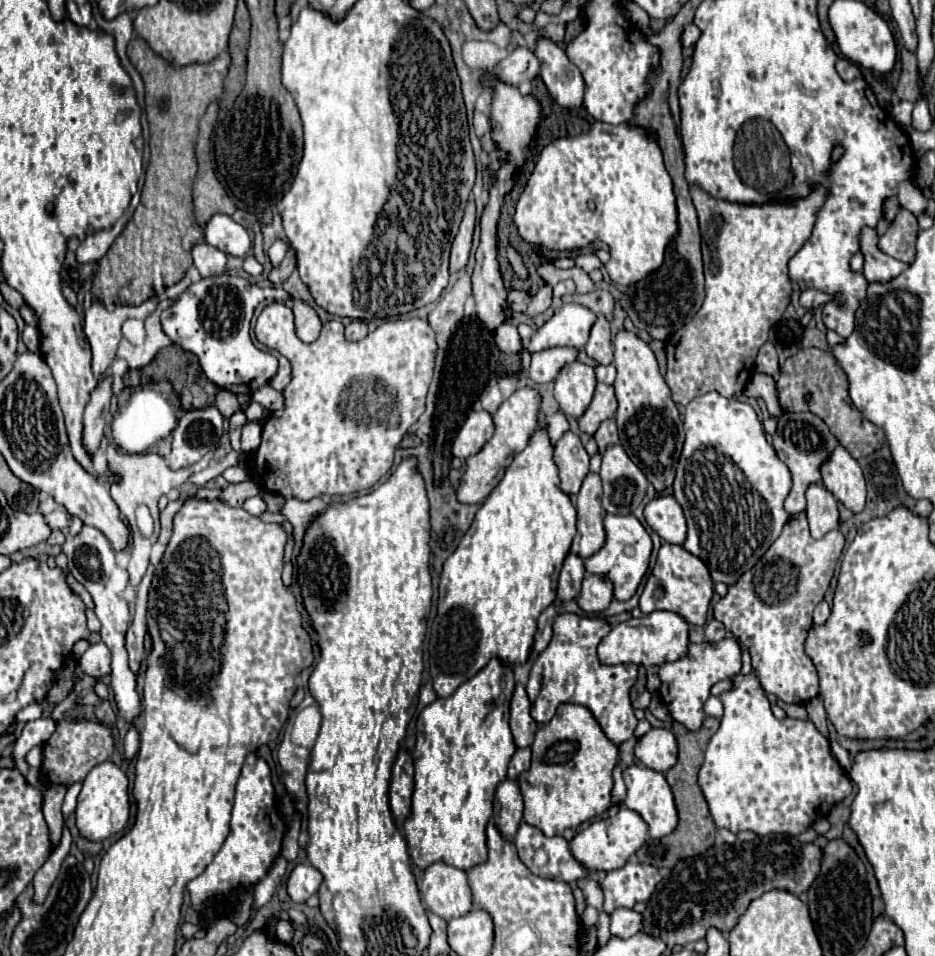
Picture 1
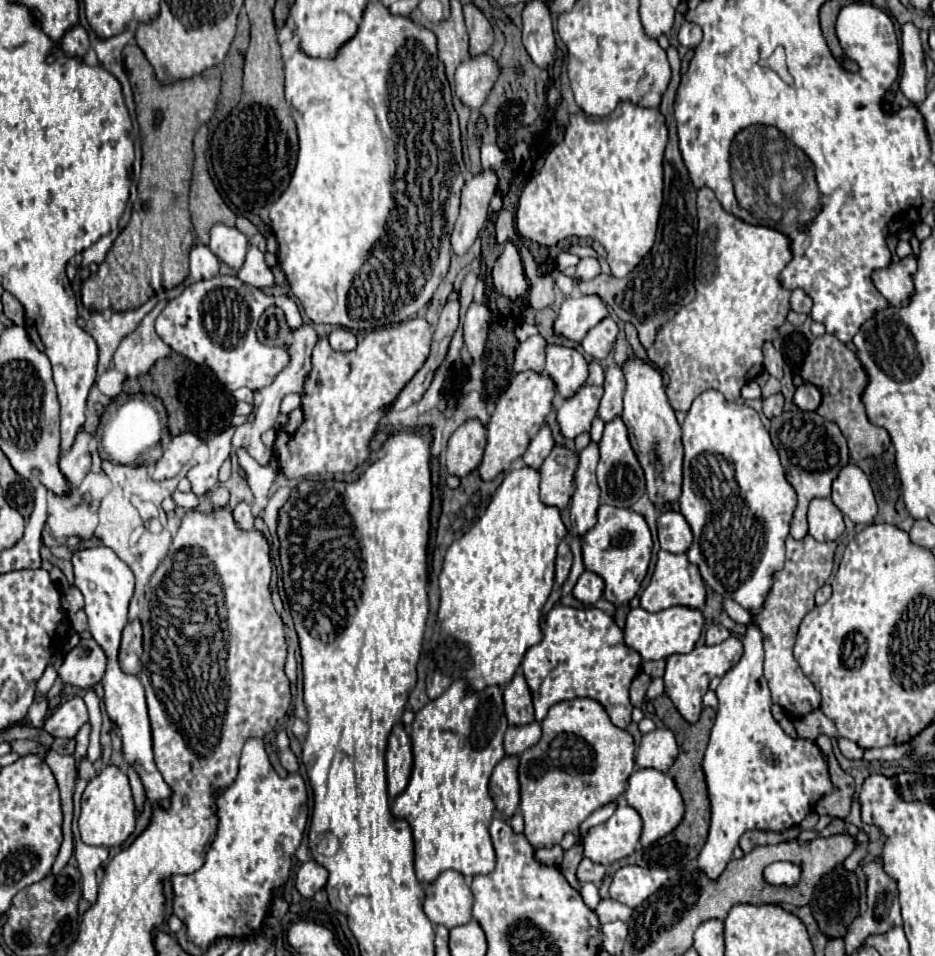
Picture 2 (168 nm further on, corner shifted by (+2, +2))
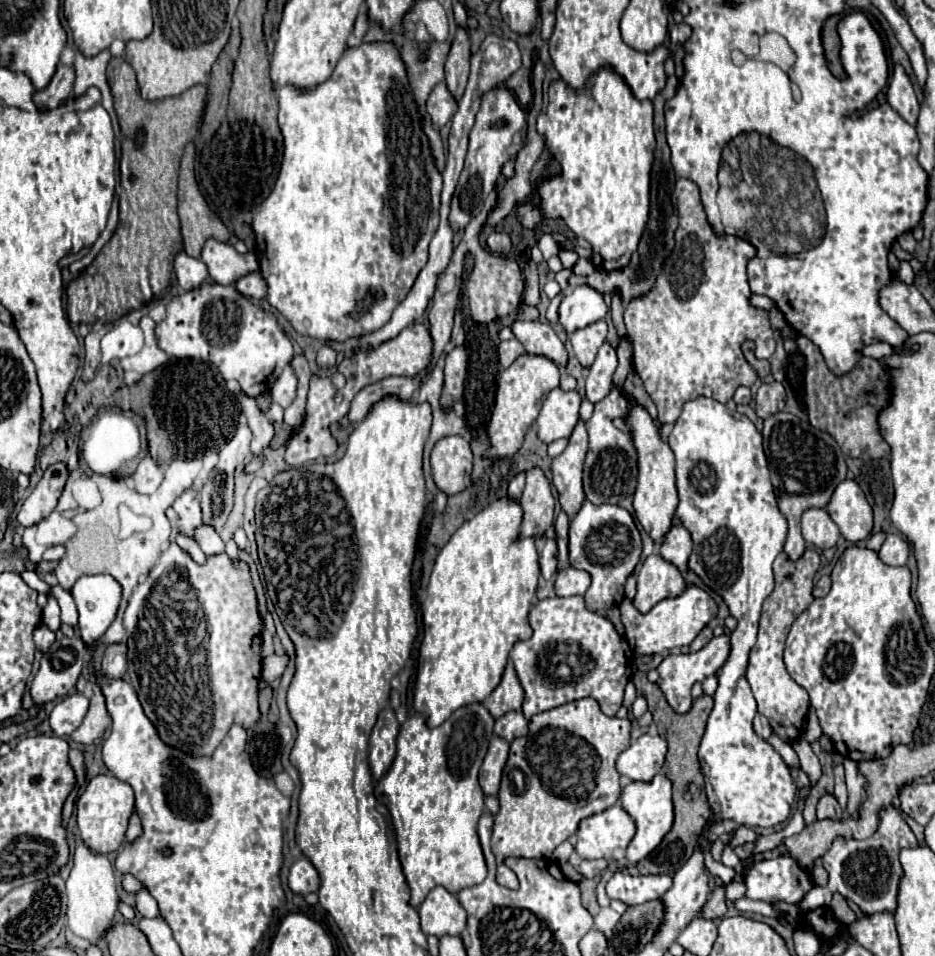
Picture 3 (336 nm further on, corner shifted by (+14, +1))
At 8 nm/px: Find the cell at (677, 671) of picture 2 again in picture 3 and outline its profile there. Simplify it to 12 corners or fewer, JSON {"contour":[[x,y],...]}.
{"contour":[[729,636],[699,652],[669,654],[657,686],[677,714],[691,710],[695,682],[717,674]]}

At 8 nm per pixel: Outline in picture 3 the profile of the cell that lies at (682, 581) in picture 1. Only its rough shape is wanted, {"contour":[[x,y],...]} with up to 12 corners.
{"contour":[[651,554],[637,576],[635,608],[683,594],[677,566]]}

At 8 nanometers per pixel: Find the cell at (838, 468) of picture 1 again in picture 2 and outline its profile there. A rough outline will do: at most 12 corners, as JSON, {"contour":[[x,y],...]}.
{"contour":[[841,469],[831,499],[853,523],[871,525],[877,503],[867,475]]}

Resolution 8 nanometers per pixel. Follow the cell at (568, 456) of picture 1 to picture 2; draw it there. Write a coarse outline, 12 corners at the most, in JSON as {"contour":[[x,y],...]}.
{"contour":[[555,445],[543,461],[541,501],[565,509],[577,455]]}

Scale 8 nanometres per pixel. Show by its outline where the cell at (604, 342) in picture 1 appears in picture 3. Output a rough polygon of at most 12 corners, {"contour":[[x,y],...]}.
{"contour":[[605,320],[569,336],[575,356],[589,368],[607,340]]}

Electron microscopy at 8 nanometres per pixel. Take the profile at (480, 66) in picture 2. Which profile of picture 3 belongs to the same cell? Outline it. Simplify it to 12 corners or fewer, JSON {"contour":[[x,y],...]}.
{"contour":[[439,82],[427,100],[437,128],[443,128],[459,104]]}

